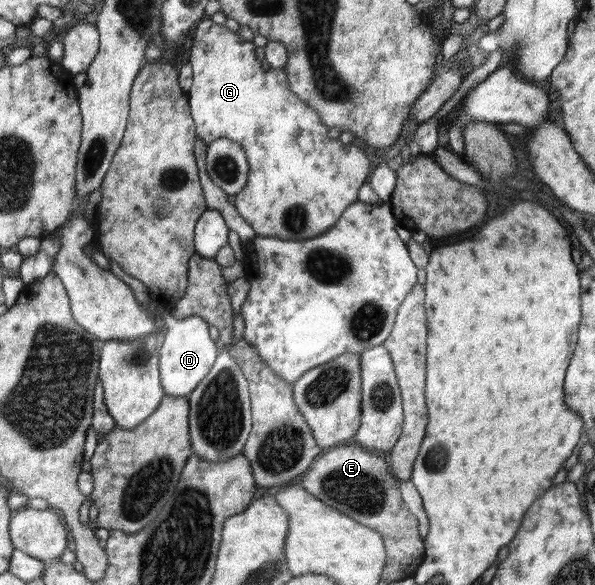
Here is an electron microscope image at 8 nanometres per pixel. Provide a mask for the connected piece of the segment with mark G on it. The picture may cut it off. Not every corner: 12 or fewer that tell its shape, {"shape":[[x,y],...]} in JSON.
{"shape":[[205,17],[196,138],[243,149],[256,235],[325,233],[371,161],[327,137],[285,70]]}

